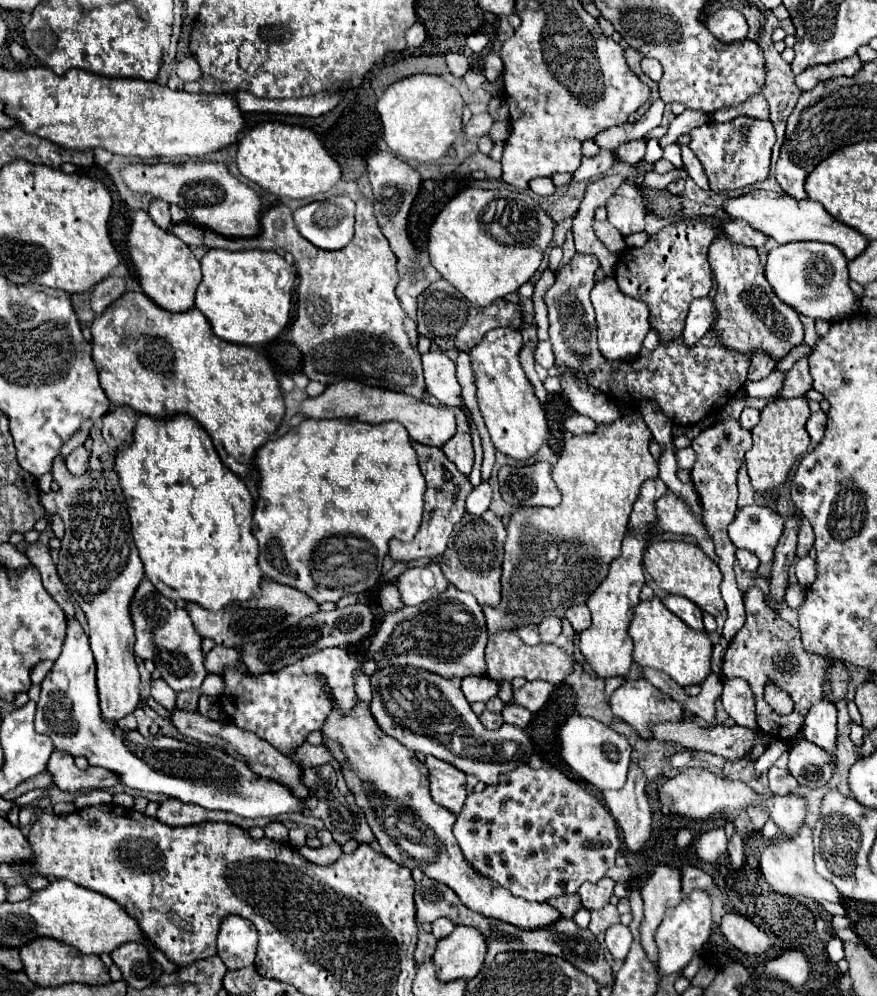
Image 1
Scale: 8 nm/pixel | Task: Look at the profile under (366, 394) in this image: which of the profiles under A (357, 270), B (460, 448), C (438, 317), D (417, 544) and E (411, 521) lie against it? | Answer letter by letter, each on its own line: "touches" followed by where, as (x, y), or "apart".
A: touches (379, 387)
B: touches (448, 439)
C: apart
D: touches (425, 444)
E: touches (366, 422)

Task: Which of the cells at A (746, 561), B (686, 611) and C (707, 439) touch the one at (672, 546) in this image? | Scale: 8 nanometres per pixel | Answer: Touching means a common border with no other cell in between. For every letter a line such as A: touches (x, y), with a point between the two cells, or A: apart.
A: apart
B: touches (688, 598)
C: touches (720, 585)

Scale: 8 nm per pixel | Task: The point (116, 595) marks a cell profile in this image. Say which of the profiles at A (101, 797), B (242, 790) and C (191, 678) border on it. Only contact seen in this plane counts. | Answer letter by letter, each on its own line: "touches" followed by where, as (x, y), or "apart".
A: apart
B: touches (96, 682)
C: touches (132, 620)

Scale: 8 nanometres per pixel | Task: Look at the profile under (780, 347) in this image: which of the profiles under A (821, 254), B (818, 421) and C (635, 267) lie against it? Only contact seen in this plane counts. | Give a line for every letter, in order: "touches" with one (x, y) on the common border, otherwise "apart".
A: touches (778, 295)
B: apart
C: touches (731, 241)

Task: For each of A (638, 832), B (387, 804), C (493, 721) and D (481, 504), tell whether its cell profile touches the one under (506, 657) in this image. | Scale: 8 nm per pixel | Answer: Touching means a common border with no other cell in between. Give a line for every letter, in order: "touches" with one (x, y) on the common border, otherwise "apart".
A: apart
B: apart
C: apart
D: apart

